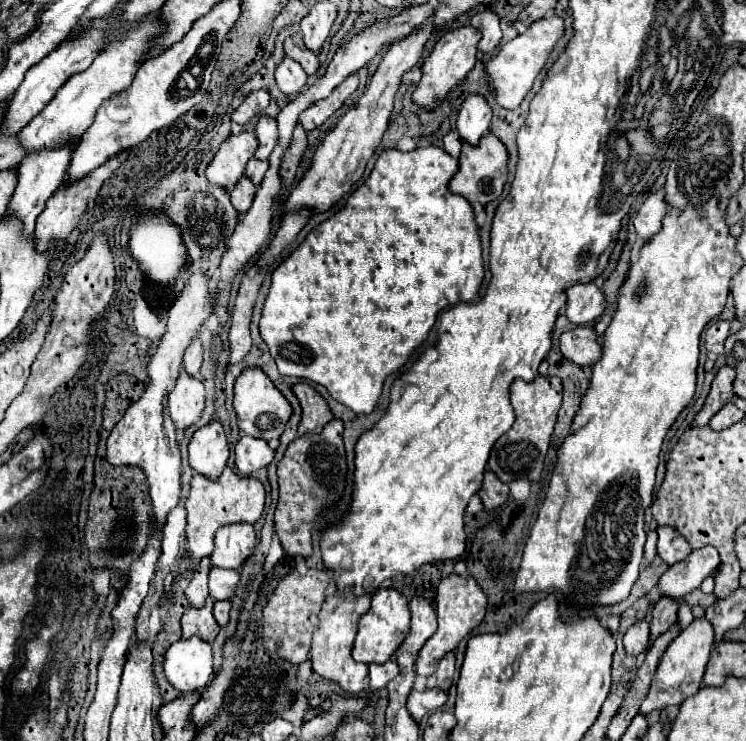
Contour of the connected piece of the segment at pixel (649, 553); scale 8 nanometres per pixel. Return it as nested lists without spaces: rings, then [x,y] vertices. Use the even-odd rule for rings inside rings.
[[[648,530],[647,531],[647,540],[645,543],[645,559],[650,563],[656,555],[656,544],[657,544],[657,533],[656,531]]]

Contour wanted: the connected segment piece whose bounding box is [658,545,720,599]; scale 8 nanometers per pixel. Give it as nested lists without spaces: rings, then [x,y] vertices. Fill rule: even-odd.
[[[712,545],[692,551],[684,561],[670,565],[668,571],[662,575],[658,583],[660,595],[668,593],[668,597],[682,599],[690,591],[698,589],[700,583],[716,571],[718,563],[720,563],[718,551]]]

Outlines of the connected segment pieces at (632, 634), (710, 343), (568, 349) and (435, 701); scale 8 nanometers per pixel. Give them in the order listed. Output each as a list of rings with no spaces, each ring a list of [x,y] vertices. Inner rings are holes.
[[[648,621],[634,623],[624,635],[626,655],[640,655],[640,653],[644,653],[648,649],[648,639],[650,639],[650,625],[648,625]]]
[[[714,321],[706,329],[706,341],[704,341],[706,349],[716,353],[716,355],[722,355],[728,335],[730,335],[730,323],[728,321]]]
[[[576,327],[572,331],[564,331],[560,335],[560,351],[568,361],[582,367],[594,365],[602,355],[598,337],[592,327]]]
[[[424,689],[424,691],[412,691],[408,695],[408,703],[406,703],[406,709],[408,713],[412,715],[412,719],[416,723],[420,723],[420,719],[424,715],[430,715],[434,713],[436,709],[440,709],[444,703],[446,703],[446,693],[442,689]]]

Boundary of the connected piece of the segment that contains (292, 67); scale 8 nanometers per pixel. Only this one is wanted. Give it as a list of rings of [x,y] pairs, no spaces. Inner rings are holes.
[[[284,55],[284,59],[276,67],[276,83],[278,83],[278,87],[286,95],[294,95],[294,93],[304,89],[306,79],[308,79],[306,71],[294,59]]]

